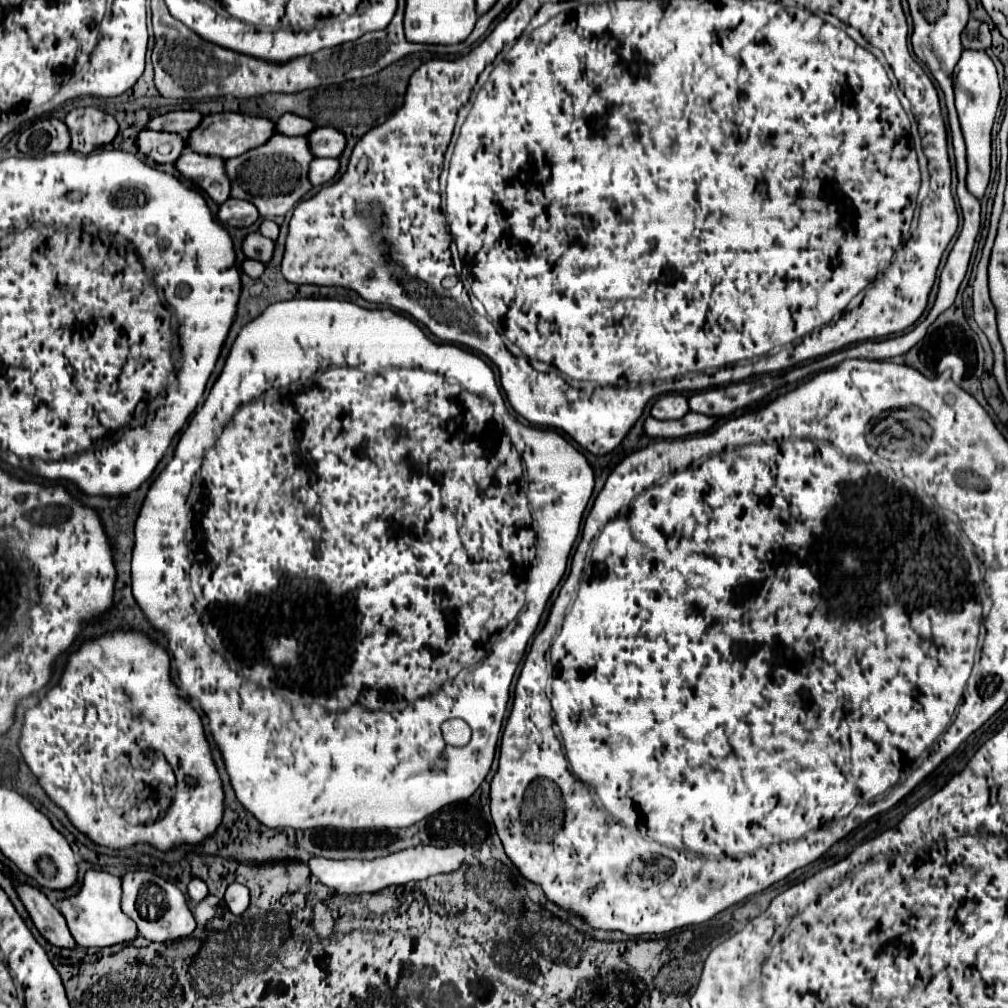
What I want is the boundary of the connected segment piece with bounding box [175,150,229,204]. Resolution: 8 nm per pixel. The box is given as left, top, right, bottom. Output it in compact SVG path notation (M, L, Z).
M181 152L175 168L185 180L199 186L215 204L223 204L229 198L229 180L225 178L223 158L201 156L195 152Z

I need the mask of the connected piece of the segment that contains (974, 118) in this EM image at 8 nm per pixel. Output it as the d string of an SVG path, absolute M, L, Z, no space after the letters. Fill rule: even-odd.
M963 50L953 76L955 108L967 144L967 188L981 198L991 175L991 128L995 122L1001 96L998 73L993 60L983 50Z

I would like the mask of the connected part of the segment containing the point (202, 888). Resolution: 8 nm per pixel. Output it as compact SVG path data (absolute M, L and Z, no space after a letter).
M191 876L189 884L187 884L187 894L189 894L189 898L191 898L193 902L201 902L201 900L207 896L207 884L205 884L201 878Z

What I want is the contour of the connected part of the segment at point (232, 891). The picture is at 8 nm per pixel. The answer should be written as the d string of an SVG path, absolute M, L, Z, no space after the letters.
M231 884L225 892L225 902L233 914L245 912L245 908L249 906L249 888L245 888L243 884Z

